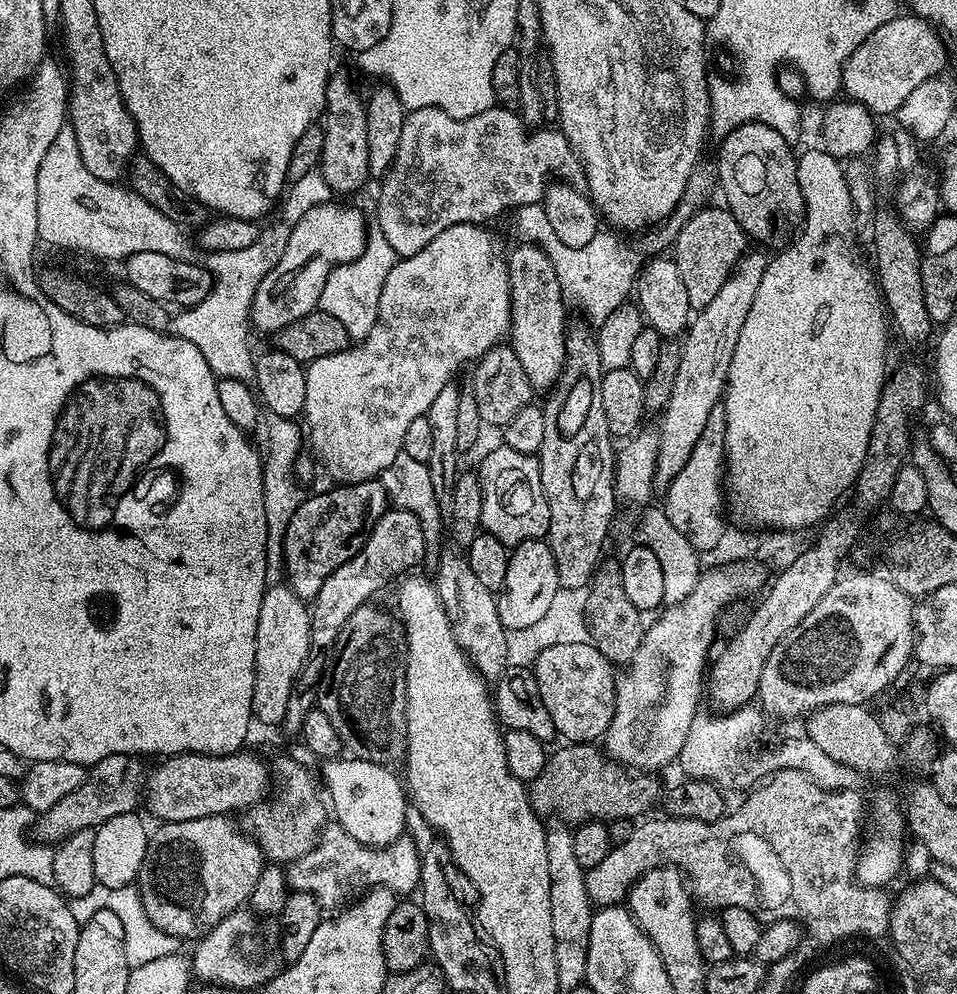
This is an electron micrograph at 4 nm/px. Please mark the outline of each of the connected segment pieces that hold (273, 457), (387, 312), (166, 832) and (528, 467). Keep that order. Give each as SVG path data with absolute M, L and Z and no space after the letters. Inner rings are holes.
M279 418L269 419L268 424L268 452L266 448L266 459L264 460L264 505L266 506L266 530L268 531L268 541L266 542L266 581L269 585L279 584L282 580L284 570L284 535L286 526L290 518L294 518L294 510L298 510L302 493L296 485L298 481L298 456L288 452L288 427L289 421Z
M459 224L458 226L450 226L450 230L442 230L442 234L438 234L438 238L434 238L434 242L430 242L426 246L422 246L422 250L418 250L418 254L410 254L403 258L397 259L396 265L393 266L393 269L390 270L389 274L386 277L386 282L382 285L381 297L378 298L377 304L377 314L376 321L374 322L373 329L370 330L368 334L364 337L363 340L353 343L351 346L342 349L338 354L326 354L326 358L318 358L317 360L312 361L311 364L307 365L306 368L306 402L304 403L304 410L302 413L303 419L308 419L308 436L312 439L312 448L316 451L315 459L321 460L324 463L324 468L333 476L335 483L337 485L342 484L357 484L363 480L375 480L381 474L387 473L390 462L394 462L394 458L398 458L402 455L404 450L404 439L406 438L406 430L410 426L410 422L414 422L414 418L419 416L427 416L428 411L430 410L430 404L439 393L441 393L442 388L446 386L447 383L450 383L454 380L456 375L455 372L459 370L463 364L471 365L473 362L480 359L489 352L491 348L497 347L501 343L500 340L509 335L510 329L512 327L512 299L510 298L510 282L508 281L508 261L505 256L506 248L503 248L502 245L496 241L496 236L492 232L487 232L489 229L487 227L481 226L479 224Z
M211 816L210 818L194 818L190 822L164 822L157 832L148 837L145 862L141 866L138 877L140 901L154 926L167 936L174 936L195 941L204 936L222 918L237 911L243 902L251 901L254 882L258 882L258 874L262 874L265 866L264 853L246 833L240 831L235 823L231 824L228 816Z
M497 446L484 456L478 469L482 496L481 522L483 531L503 544L515 546L527 540L543 540L548 534L548 503L542 490L540 461L536 456L518 454Z

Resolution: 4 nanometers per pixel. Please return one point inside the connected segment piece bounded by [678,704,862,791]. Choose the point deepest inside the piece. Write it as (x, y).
(722, 747)

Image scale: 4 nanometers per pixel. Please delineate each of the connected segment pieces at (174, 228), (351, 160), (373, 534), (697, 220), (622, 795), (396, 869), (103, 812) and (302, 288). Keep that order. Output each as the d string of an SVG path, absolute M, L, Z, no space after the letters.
M65 126L58 130L58 138L54 138L54 146L46 150L46 158L42 158L42 166L36 179L38 186L38 206L34 213L34 232L48 244L56 248L73 248L76 252L89 252L100 260L117 260L123 262L134 254L142 254L142 250L154 250L158 254L170 254L179 260L189 259L193 254L192 244L187 240L185 229L174 223L162 210L154 210L150 202L133 192L128 186L123 186L111 180L94 178L90 170L82 162L82 154L78 150L78 142L74 138L74 130Z
M340 70L333 71L326 86L326 102L322 117L324 145L318 169L331 193L356 192L364 183L369 183L365 107L365 101L356 93L356 88L348 81L347 74Z
M401 508L385 512L368 533L362 550L354 554L350 562L338 566L338 570L334 570L334 574L330 574L330 578L322 582L315 600L311 601L313 649L331 649L335 640L340 637L342 626L346 626L350 614L369 603L373 599L372 595L390 580L395 581L401 574L411 573L415 569L412 567L423 558L424 551L426 545L422 522L414 518L414 514Z
M704 207L696 212L686 226L682 227L674 245L678 274L682 274L686 298L693 310L710 306L710 298L714 298L714 294L722 290L722 282L726 282L726 278L746 251L746 237L734 214L727 207L716 207Z
M568 742L563 746L565 748L549 755L548 761L542 766L542 774L538 774L538 778L527 785L528 800L537 816L557 816L560 819L557 821L575 826L585 824L588 820L611 822L640 818L651 813L655 804L657 807L662 796L662 787L652 777L655 775L644 770L629 770L595 743Z
M332 822L321 829L316 845L287 865L286 871L291 891L314 894L325 909L335 909L363 896L369 888L388 888L397 894L415 893L420 886L420 862L421 855L409 837L401 836L388 846L364 846Z
M107 756L91 765L87 769L82 786L66 794L66 798L50 806L50 810L43 812L35 821L34 832L37 832L35 835L44 842L59 842L70 834L78 834L78 830L96 829L108 818L117 817L118 814L136 812L142 776L132 769L132 764L133 761L126 756Z
M336 202L307 210L300 221L291 225L292 233L282 258L256 290L250 309L251 325L275 334L307 312L317 311L328 274L339 264L349 263L364 253L369 225L358 209Z

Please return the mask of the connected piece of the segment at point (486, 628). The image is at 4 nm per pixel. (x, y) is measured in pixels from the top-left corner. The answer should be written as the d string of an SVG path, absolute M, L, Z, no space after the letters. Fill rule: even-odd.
M449 548L444 551L436 568L434 583L439 600L446 610L447 620L451 624L452 633L468 659L486 680L495 680L504 672L509 663L507 629L498 618L495 593L475 577L465 555Z

